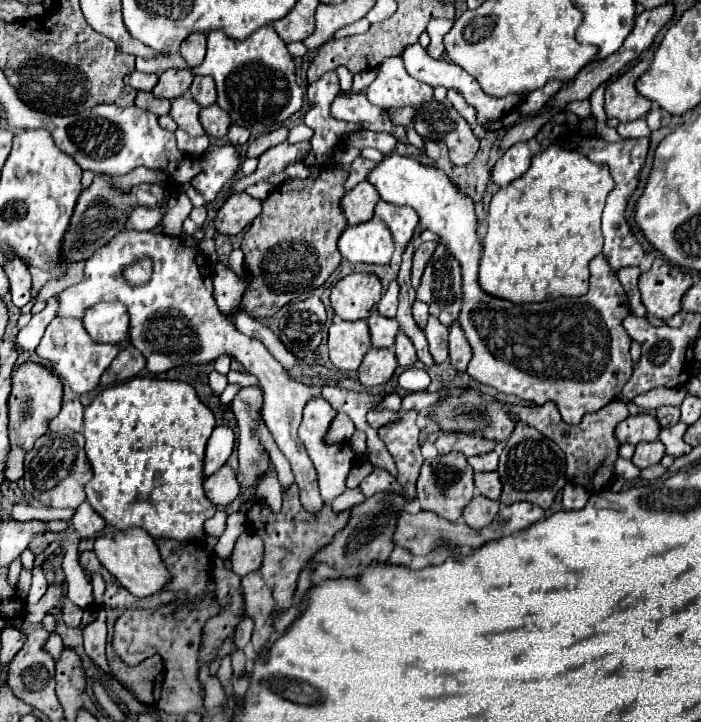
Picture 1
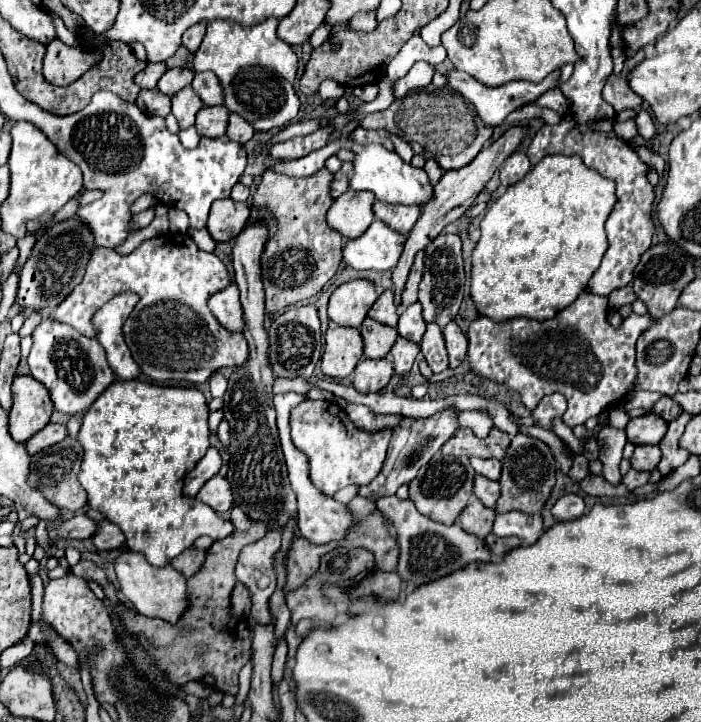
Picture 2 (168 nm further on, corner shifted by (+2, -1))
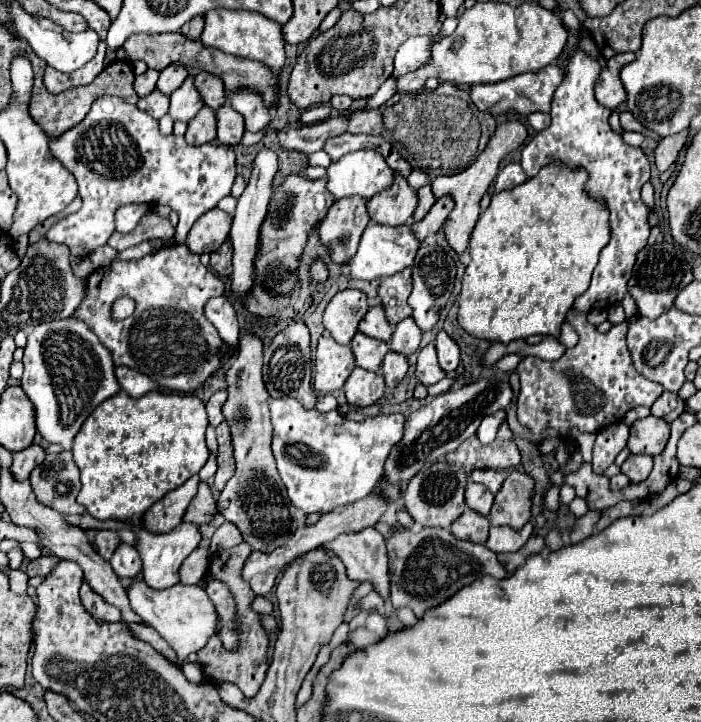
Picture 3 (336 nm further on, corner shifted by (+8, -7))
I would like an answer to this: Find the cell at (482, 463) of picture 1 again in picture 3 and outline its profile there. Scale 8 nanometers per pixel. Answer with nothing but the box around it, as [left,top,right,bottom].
[469,470,505,494]

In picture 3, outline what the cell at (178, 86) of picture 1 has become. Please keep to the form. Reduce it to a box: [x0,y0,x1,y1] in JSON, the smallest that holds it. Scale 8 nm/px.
[157,64,187,96]

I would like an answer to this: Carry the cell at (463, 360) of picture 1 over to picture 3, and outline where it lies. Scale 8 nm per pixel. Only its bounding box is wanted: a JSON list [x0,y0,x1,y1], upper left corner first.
[435,332,461,372]

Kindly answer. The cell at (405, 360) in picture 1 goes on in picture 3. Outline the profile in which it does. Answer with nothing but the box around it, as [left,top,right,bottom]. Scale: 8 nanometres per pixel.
[381,352,409,388]

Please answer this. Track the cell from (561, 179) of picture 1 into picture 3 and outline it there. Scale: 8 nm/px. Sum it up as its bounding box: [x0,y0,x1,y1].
[457,164,609,344]

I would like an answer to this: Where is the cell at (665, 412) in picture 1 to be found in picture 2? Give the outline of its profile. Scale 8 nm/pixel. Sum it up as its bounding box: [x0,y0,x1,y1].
[653,398,681,422]

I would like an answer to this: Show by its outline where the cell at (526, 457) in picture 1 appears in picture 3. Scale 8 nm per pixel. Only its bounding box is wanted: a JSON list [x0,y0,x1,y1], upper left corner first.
[489,472,533,530]

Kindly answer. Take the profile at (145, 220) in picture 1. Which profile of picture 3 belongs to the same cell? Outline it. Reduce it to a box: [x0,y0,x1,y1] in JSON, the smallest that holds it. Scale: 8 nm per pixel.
[47,96,235,256]

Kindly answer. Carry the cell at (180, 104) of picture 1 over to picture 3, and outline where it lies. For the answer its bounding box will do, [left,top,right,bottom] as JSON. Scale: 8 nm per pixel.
[169,76,205,122]

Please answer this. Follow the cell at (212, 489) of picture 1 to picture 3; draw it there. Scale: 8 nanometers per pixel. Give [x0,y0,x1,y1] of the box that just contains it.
[183,482,217,526]

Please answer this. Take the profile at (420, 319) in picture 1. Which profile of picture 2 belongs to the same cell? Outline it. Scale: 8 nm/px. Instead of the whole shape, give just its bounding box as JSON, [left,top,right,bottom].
[397,302,425,342]

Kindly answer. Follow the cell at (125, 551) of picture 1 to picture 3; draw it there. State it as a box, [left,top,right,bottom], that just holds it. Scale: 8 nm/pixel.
[129,580,217,660]

